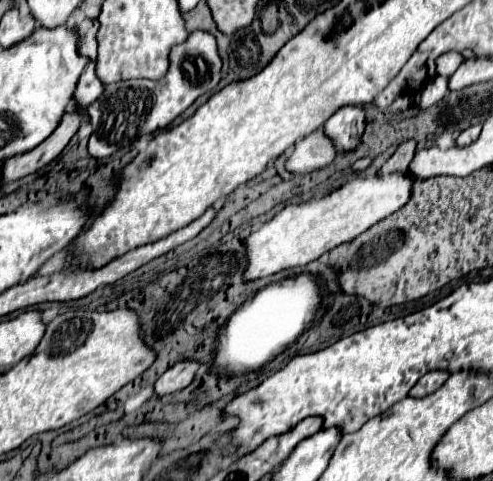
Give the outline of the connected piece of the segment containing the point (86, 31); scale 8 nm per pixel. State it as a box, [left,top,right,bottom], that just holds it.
[78,18,98,60]

